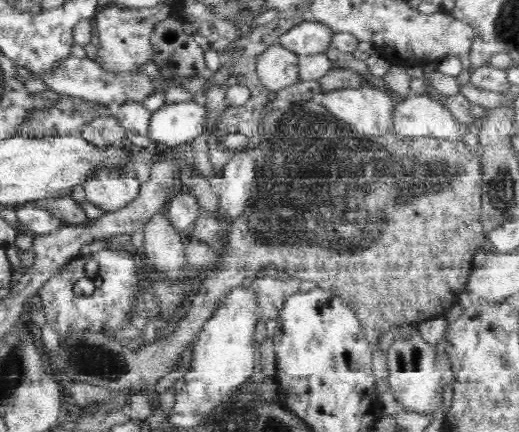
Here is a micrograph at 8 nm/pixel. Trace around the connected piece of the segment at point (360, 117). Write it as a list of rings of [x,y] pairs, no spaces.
[[[364,84],[360,88],[349,86],[322,92],[319,97],[322,97],[320,103],[325,109],[340,119],[341,122],[348,124],[350,131],[358,131],[358,134],[366,134],[367,136],[386,134],[388,123],[390,123],[390,111],[394,105],[389,91],[375,89]]]

